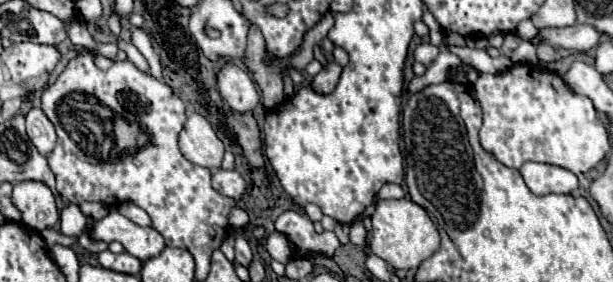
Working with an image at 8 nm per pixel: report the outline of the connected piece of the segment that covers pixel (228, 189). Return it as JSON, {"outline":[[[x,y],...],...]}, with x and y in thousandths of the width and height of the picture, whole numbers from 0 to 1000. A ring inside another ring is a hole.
{"outline":[[[354,599],[347,613],[347,663],[351,663],[354,684],[390,713],[396,699],[400,670],[403,670],[403,649],[383,599],[380,606],[357,606]]]}

